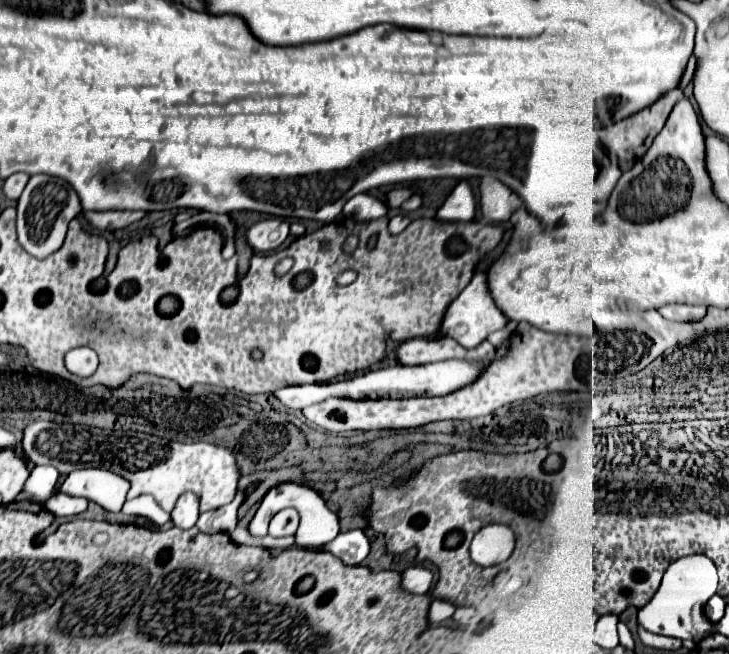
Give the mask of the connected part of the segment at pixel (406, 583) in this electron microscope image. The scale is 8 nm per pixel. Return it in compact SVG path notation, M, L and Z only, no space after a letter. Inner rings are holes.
M409 566L401 572L401 588L409 594L427 594L433 582L433 574L425 566Z

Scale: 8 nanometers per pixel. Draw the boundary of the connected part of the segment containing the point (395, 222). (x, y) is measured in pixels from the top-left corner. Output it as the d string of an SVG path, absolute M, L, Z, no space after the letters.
M393 216L391 220L389 220L389 232L391 234L399 234L399 232L403 232L405 228L409 226L409 218L407 216Z

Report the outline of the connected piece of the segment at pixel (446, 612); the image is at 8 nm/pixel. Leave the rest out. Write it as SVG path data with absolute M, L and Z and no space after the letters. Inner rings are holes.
M433 600L431 602L431 608L429 608L429 622L435 622L435 624L441 624L443 620L451 618L455 612L455 606L447 600Z

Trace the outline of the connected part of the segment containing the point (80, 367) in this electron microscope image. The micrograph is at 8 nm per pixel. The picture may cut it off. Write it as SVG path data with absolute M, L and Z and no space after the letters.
M85 346L71 350L65 356L65 366L71 374L87 378L97 370L97 354L91 348L85 348Z

